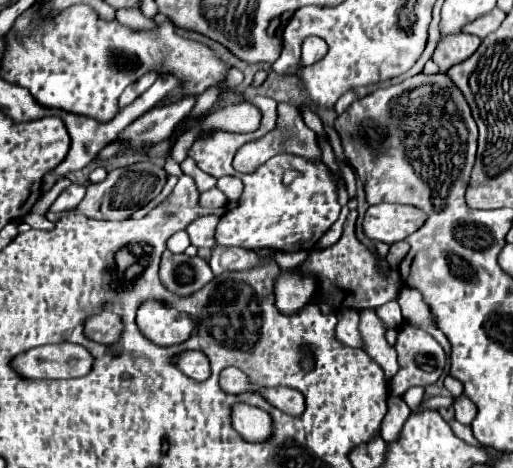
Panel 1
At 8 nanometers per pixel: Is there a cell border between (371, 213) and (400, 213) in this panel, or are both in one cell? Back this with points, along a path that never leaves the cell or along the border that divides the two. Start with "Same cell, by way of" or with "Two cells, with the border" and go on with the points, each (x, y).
Same cell, by way of (392, 216)

